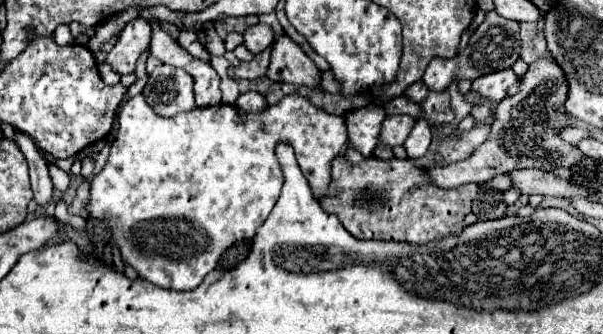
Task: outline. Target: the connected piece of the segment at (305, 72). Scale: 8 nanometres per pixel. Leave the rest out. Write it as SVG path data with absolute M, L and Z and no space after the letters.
M282 35L272 51L272 61L266 73L272 81L296 83L304 87L320 87L322 73L314 65L314 61L286 35Z

